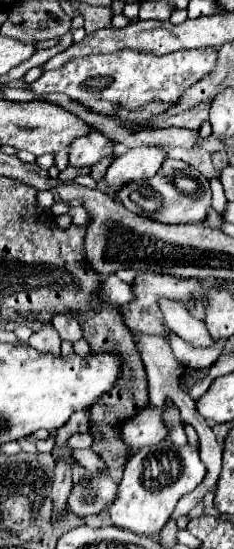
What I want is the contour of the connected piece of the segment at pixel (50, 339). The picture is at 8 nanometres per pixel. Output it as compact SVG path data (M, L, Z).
M51 322L43 324L41 330L37 334L33 334L27 342L29 342L29 346L33 346L45 354L59 354L59 346L61 346L61 338L59 338L57 330L53 330Z

